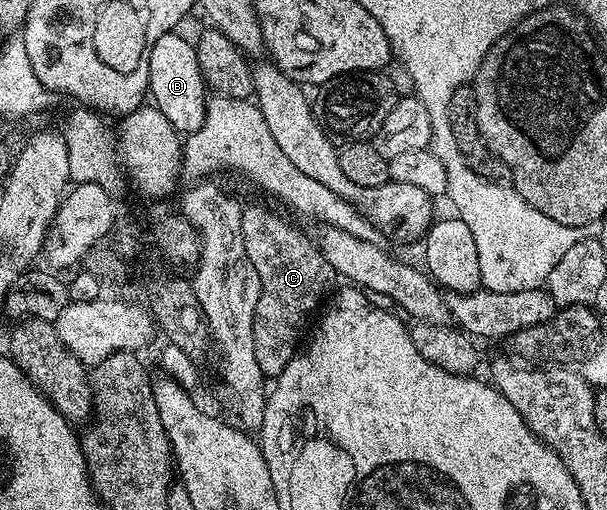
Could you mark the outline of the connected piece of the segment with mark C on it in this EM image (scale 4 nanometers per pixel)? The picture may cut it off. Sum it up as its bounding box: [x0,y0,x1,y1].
[241,204,337,378]

